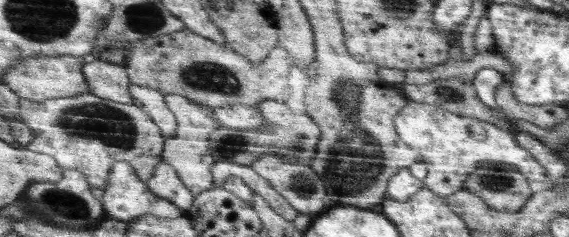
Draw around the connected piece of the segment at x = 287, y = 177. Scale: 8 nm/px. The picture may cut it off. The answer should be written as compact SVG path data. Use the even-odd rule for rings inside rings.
M266 154L261 156L257 163L253 164L252 170L260 177L268 179L268 182L295 207L300 214L308 214L312 219L322 213L327 206L326 185L319 175L311 169L310 165L296 162L286 162L280 154Z

